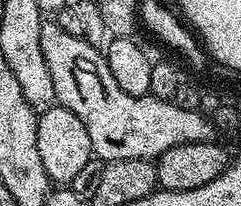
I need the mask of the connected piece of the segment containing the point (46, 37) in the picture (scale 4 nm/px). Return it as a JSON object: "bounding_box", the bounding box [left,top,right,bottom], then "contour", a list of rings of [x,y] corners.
{"bounding_box":[40,19,216,163],"contour":[[[54,19],[43,20],[40,27],[40,51],[44,51],[44,63],[48,63],[48,72],[52,75],[54,100],[64,106],[88,131],[88,139],[92,139],[92,154],[97,160],[105,163],[114,160],[146,160],[156,159],[168,147],[176,147],[180,143],[200,143],[214,141],[216,130],[214,122],[199,110],[184,110],[176,107],[173,101],[156,99],[149,95],[137,97],[120,91],[116,79],[112,79],[112,71],[108,71],[105,52],[97,45],[90,45],[81,37],[68,35]]]}

